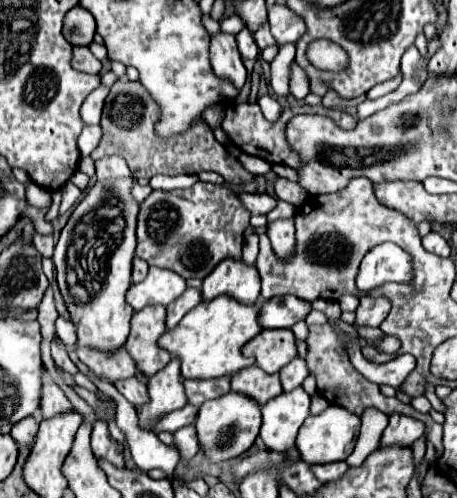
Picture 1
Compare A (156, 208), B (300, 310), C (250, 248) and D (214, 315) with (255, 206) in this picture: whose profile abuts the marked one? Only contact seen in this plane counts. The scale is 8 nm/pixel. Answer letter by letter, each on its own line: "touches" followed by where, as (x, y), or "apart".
A: touches (242, 204)
B: apart
C: apart
D: apart

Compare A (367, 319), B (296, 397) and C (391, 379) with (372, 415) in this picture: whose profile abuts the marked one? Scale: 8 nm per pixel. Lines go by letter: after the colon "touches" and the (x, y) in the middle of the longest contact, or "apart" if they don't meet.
A: apart
B: apart
C: apart

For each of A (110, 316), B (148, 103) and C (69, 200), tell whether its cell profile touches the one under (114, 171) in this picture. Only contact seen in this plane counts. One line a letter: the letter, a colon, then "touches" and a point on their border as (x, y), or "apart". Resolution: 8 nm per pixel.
A: touches (115, 178)
B: touches (119, 156)
C: apart

